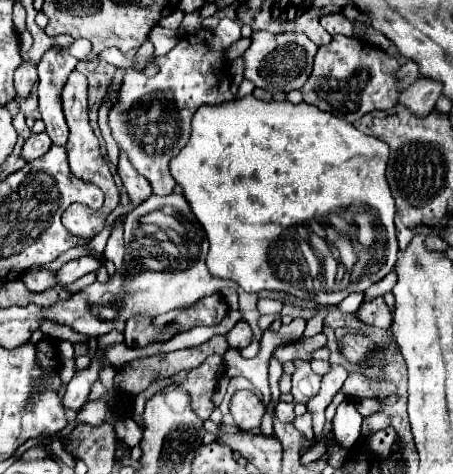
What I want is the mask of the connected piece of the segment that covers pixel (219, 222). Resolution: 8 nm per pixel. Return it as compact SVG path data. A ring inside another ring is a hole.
M247 95L247 97L243 97L243 99L233 99L233 101L227 101L227 103L221 103L221 105L203 105L201 109L197 109L195 111L195 115L193 115L193 121L191 121L191 135L189 135L189 141L187 141L187 145L181 149L181 153L177 155L177 157L173 157L171 161L169 161L169 167L171 167L171 175L173 175L173 179L177 181L177 185L183 189L183 197L187 199L187 203L189 203L189 207L191 207L191 211L193 211L193 215L197 217L197 221L203 225L203 229L205 229L205 233L207 233L207 239L209 239L209 255L207 255L207 267L209 267L209 271L211 271L211 275L213 277L223 277L223 279L233 279L243 291L249 291L249 293L259 293L259 291L263 291L263 289L271 289L271 291L285 291L285 293L291 293L291 295L295 295L295 297L299 297L299 299L313 299L315 303L319 303L319 305L325 305L325 307L329 307L329 305L337 305L339 301L343 301L349 293L353 293L353 291L361 291L361 289L367 289L369 285L367 283L377 283L379 279L383 279L391 269L393 269L393 265L395 265L395 261L397 261L397 251L399 251L399 247L397 247L397 237L395 237L395 200L393 195L391 195L391 189L389 189L389 183L387 183L387 177L385 177L385 169L387 169L387 159L389 159L389 145L385 145L385 143L381 143L381 139L377 139L377 137L369 137L369 135L365 135L365 133L361 133L361 131L357 131L353 125L349 125L347 121L341 121L341 119L337 119L337 117L333 117L331 113L325 113L325 111L319 111L315 105L309 105L309 103L299 103L299 105L293 105L293 103L289 103L289 101L269 101L269 103L265 103L265 101L261 101L261 99L255 99L253 95ZM329 213L337 213L339 217L343 217L347 223L353 223L355 225L355 231L359 231L359 225L355 223L355 219L357 217L373 217L371 219L371 229L373 229L373 239L371 239L371 243L365 243L365 249L369 249L369 253L371 253L371 263L365 267L365 271L369 271L369 269L373 269L373 273L363 273L361 277L363 279L353 279L353 273L351 275L345 275L341 281L339 281L339 285L337 285L337 289L335 291L321 291L321 279L319 279L319 273L317 273L317 269L311 269L311 263L317 259L315 255L313 255L313 249L311 247L301 247L301 251L299 251L299 243L309 243L309 221L313 219L313 217L327 217Z

